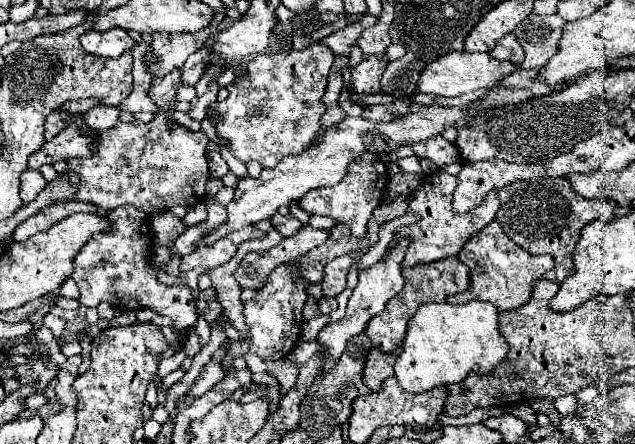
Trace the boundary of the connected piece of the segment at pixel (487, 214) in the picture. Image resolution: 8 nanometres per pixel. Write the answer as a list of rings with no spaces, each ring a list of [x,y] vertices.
[[[434,173],[430,177],[424,179],[424,183],[414,191],[414,199],[408,205],[410,213],[420,213],[422,219],[414,225],[408,227],[400,227],[396,231],[396,239],[400,237],[410,237],[410,245],[406,249],[406,259],[402,267],[414,267],[420,263],[432,263],[438,261],[442,257],[450,257],[450,255],[458,255],[460,249],[466,245],[466,241],[476,235],[480,229],[484,229],[490,221],[494,221],[496,211],[498,211],[498,193],[490,193],[490,197],[486,197],[486,201],[474,209],[474,213],[468,215],[458,215],[452,211],[452,191],[456,187],[458,179],[448,175],[448,173]]]

